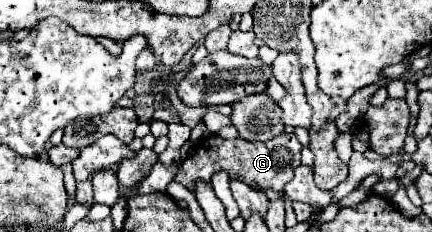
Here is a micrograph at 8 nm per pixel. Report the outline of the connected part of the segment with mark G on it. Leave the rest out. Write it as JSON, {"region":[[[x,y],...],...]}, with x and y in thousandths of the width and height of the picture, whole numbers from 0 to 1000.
{"region":[[[653,573],[648,591],[634,591],[616,616],[574,616],[565,599],[514,599],[505,582],[486,582],[486,591],[472,591],[458,616],[454,659],[417,711],[403,780],[440,815],[449,780],[458,772],[486,780],[486,763],[500,737],[523,728],[532,763],[556,763],[556,780],[574,789],[588,815],[630,806],[634,823],[653,823],[662,780],[671,780],[681,728],[694,711],[694,651],[699,651],[694,608],[685,599],[685,582],[667,582],[667,573]]]}

